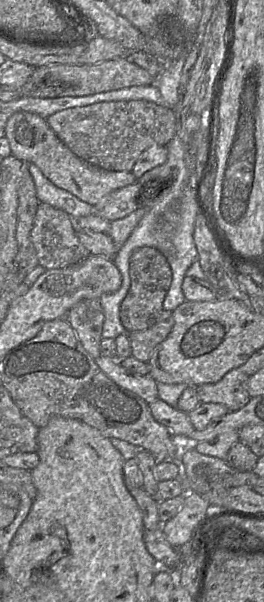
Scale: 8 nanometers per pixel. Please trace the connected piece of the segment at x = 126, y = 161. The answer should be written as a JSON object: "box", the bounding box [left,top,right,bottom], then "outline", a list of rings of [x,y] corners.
{"box":[47,101,177,171],"outline":[[[109,101],[58,111],[47,119],[59,139],[79,158],[110,171],[131,171],[138,157],[148,147],[166,144],[177,131],[177,115],[172,108],[149,101]]]}

